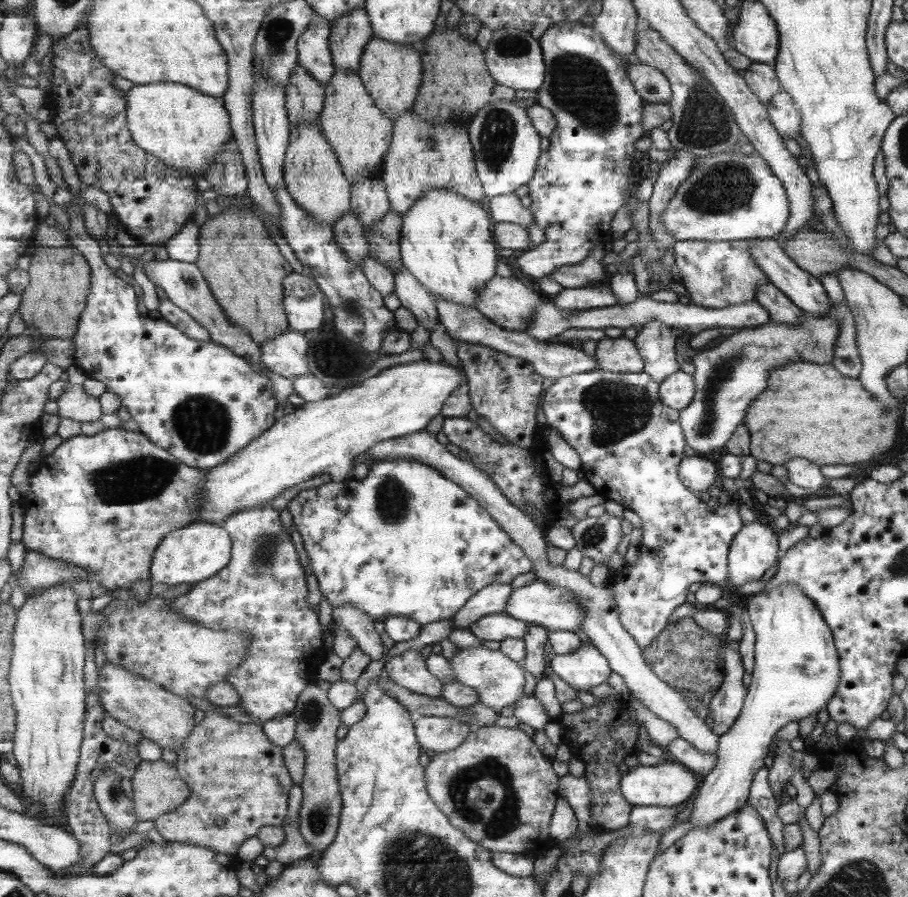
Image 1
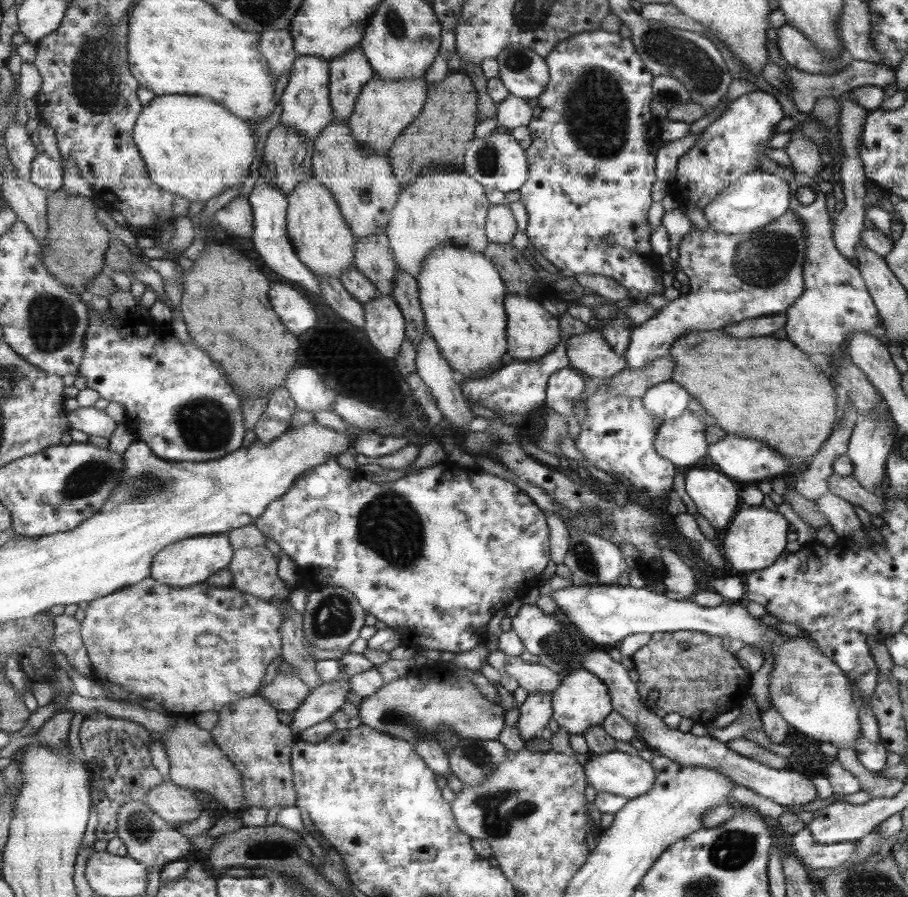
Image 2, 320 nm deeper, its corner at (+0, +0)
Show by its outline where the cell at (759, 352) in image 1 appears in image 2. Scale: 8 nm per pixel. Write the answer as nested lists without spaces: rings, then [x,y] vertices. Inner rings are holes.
[[[687,410],[677,418],[662,422],[655,429],[652,440],[657,456],[676,468],[701,460],[708,445],[701,419]]]

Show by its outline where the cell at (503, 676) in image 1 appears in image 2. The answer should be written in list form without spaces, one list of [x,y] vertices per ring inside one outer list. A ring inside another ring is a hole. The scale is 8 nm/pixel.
[[[505,657],[504,671],[511,675],[530,697],[543,692],[551,693],[562,681],[561,676],[549,670],[549,667],[523,662],[518,657]]]

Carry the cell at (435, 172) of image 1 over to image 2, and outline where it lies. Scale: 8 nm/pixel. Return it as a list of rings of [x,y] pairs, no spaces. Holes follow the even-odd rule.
[[[438,164],[409,186],[403,186],[387,230],[398,267],[419,278],[425,258],[443,245],[484,254],[491,245],[486,220],[492,204],[487,190],[484,183],[471,178],[465,170],[442,168]]]

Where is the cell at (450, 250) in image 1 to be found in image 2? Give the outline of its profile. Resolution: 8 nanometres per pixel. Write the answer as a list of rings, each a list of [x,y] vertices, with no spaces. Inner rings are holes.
[[[443,245],[437,247],[421,267],[420,298],[426,316],[428,330],[447,362],[457,374],[466,379],[489,371],[491,367],[501,367],[501,358],[505,354],[505,310],[503,296],[506,284],[500,278],[497,268],[483,253],[463,249],[462,247]]]

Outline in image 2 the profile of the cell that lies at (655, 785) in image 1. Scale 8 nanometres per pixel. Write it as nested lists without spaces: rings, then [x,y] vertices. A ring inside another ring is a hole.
[[[611,751],[604,754],[591,754],[589,760],[581,761],[585,779],[596,793],[609,794],[623,797],[627,800],[640,797],[653,788],[656,781],[655,771],[652,764],[645,762],[639,756],[624,754],[623,752]]]

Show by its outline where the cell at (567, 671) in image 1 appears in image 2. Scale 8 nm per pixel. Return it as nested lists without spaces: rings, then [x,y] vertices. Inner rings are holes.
[[[581,668],[570,670],[567,676],[561,677],[560,686],[550,693],[552,698],[552,716],[555,723],[565,729],[569,735],[583,735],[588,728],[601,725],[611,713],[612,702],[609,702],[608,687],[600,678]]]

